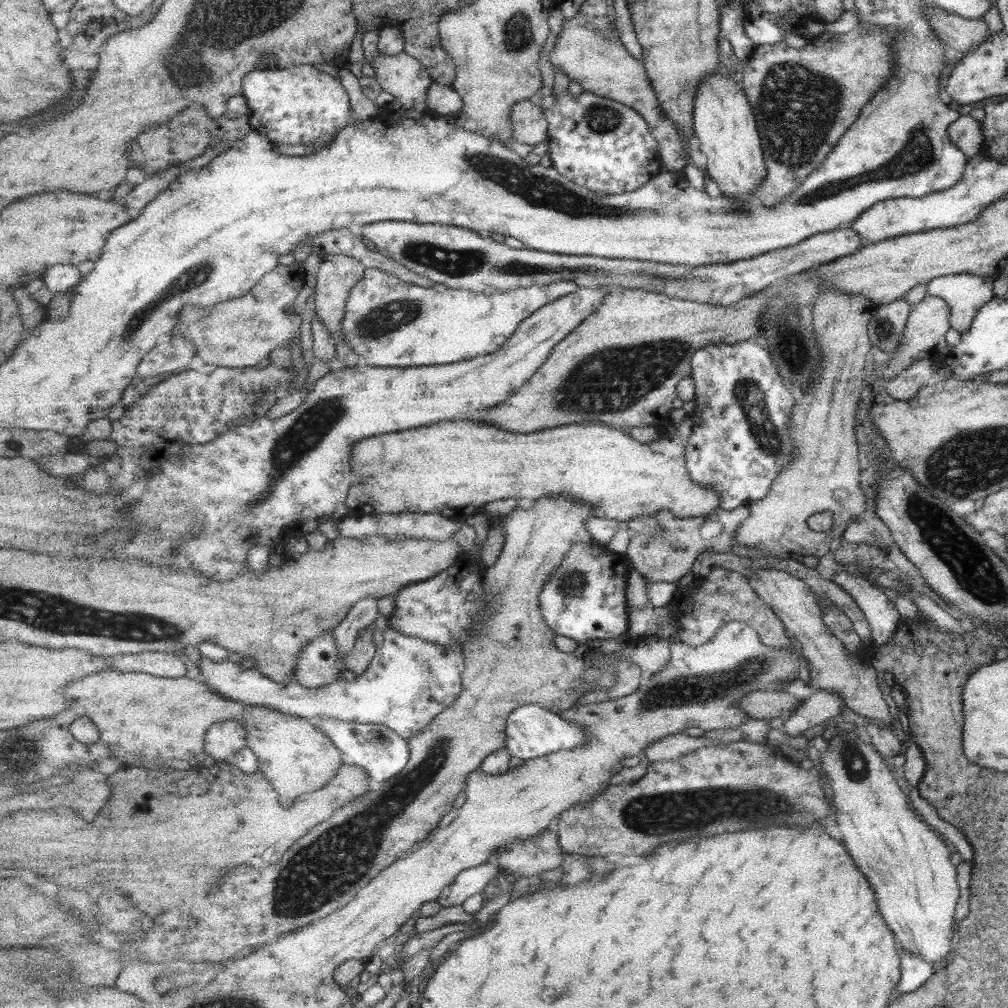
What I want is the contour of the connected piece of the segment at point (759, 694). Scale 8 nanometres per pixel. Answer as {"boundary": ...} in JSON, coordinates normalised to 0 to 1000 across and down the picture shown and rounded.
{"boundary":[[[757,684],[737,688],[731,699],[741,712],[764,714],[773,710],[777,704],[785,704],[786,706],[794,697],[793,692],[781,688],[781,686]]]}

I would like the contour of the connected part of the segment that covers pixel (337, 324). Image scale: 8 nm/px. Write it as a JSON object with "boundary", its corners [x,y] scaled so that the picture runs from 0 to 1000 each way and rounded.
{"boundary":[[[323,252],[318,259],[317,269],[314,271],[315,280],[313,284],[313,312],[330,333],[334,345],[334,351],[332,351],[333,362],[337,364],[348,364],[354,357],[352,349],[341,337],[339,317],[344,310],[348,287],[359,278],[363,267],[362,262],[348,254]]]}

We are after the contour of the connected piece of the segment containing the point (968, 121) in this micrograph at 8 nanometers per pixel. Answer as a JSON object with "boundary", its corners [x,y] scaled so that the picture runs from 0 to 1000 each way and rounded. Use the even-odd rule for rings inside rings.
{"boundary":[[[950,114],[949,119],[939,124],[938,132],[959,158],[972,151],[975,141],[972,120],[962,114]]]}

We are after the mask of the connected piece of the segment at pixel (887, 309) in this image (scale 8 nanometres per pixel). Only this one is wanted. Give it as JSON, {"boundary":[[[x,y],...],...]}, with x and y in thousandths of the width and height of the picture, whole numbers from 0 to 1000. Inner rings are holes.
{"boundary":[[[897,295],[867,304],[860,320],[865,343],[879,350],[887,349],[893,340],[902,307]]]}

